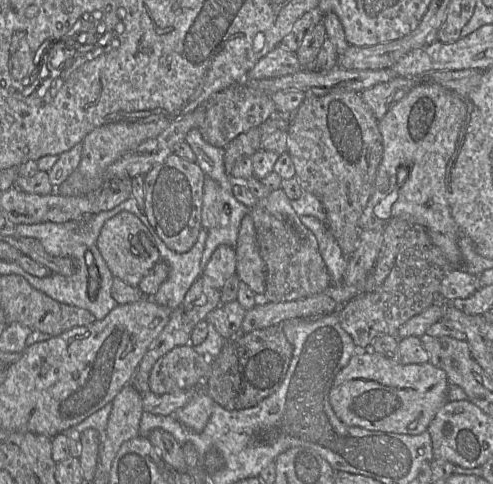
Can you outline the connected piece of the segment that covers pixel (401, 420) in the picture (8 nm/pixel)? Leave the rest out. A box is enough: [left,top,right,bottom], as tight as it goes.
[329,352,449,435]

